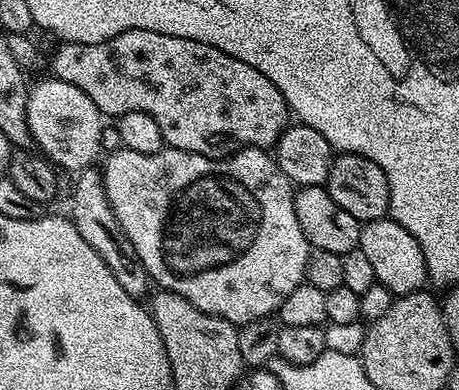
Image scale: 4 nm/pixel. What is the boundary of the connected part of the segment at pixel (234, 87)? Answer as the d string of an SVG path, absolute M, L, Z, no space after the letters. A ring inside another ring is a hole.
M128 30L99 44L61 42L58 47L49 58L52 77L75 84L79 92L87 92L91 104L95 104L102 115L147 112L147 116L159 124L165 146L174 150L208 158L228 156L246 146L268 151L276 147L279 136L291 122L289 105L283 100L279 88L275 88L259 68L251 68L251 64L243 64L243 60L235 60L235 56L227 56L227 52L208 46L206 42L150 30Z

